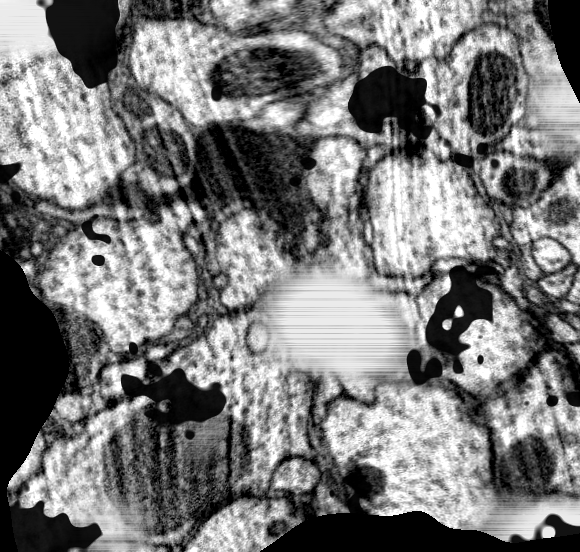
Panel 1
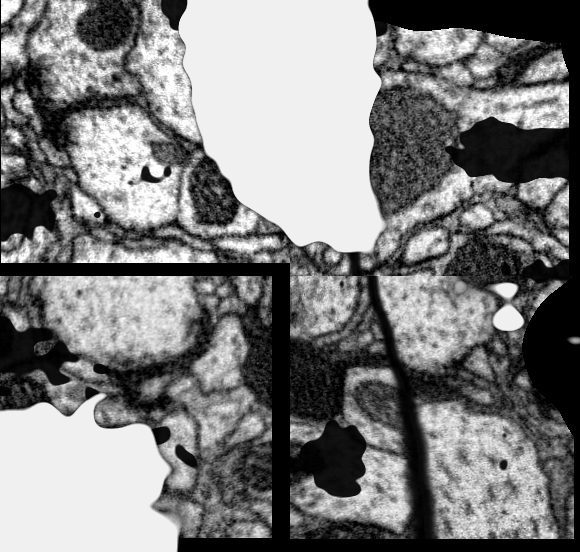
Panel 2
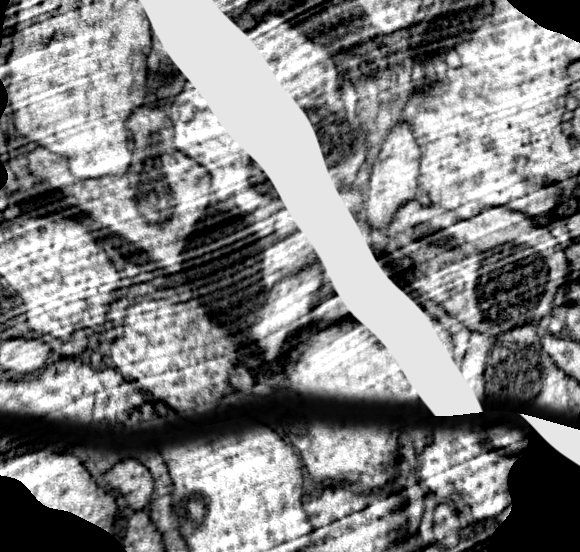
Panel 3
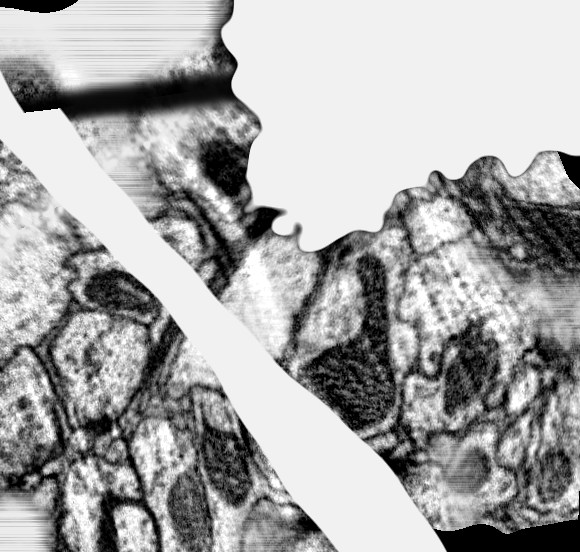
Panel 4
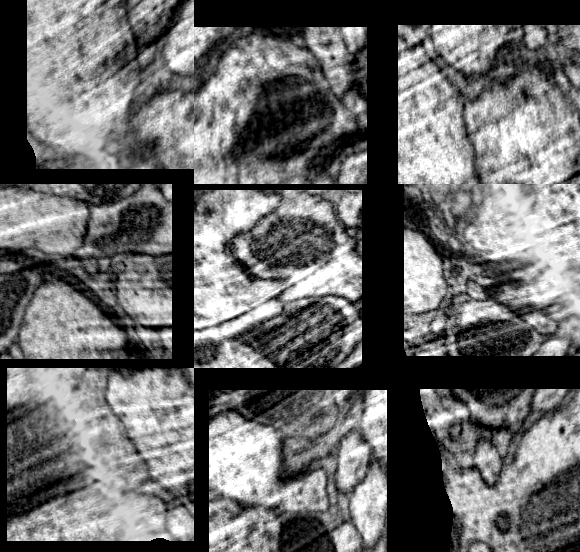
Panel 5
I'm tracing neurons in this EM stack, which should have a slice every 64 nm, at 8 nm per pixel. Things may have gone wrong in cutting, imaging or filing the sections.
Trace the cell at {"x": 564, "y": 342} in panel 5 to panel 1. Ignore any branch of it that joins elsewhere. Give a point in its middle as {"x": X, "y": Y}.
{"x": 115, "y": 380}

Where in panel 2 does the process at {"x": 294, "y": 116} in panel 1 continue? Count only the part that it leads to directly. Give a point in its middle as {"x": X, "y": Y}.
{"x": 252, "y": 426}

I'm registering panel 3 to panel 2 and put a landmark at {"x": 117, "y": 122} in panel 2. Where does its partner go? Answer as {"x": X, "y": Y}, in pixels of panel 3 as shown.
{"x": 339, "y": 468}

